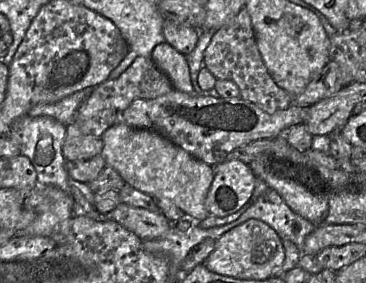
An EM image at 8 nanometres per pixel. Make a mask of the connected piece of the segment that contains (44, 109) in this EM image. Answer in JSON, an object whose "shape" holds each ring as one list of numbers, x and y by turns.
{"shape":[[87,87,77,91,63,100,52,104,38,104,32,107,28,113,30,116,49,116,63,125,76,121,76,115,80,106,88,99,95,87]]}

